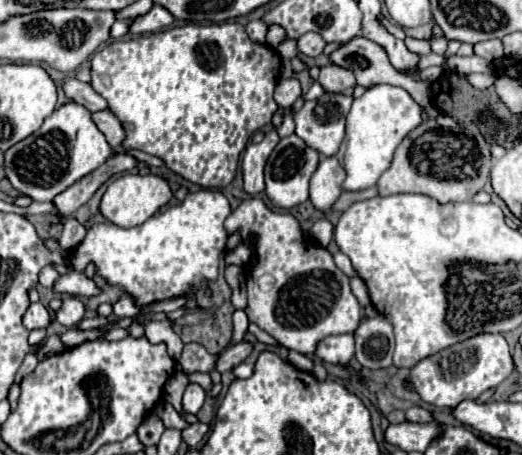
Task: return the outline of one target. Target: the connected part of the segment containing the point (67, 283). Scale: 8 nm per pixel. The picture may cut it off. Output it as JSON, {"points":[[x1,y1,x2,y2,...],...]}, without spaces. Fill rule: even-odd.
{"points":[[67,270,57,278,57,284,53,286,57,294,67,294,67,296,95,296,99,294,99,288,95,286,93,280,89,280,85,274]]}

